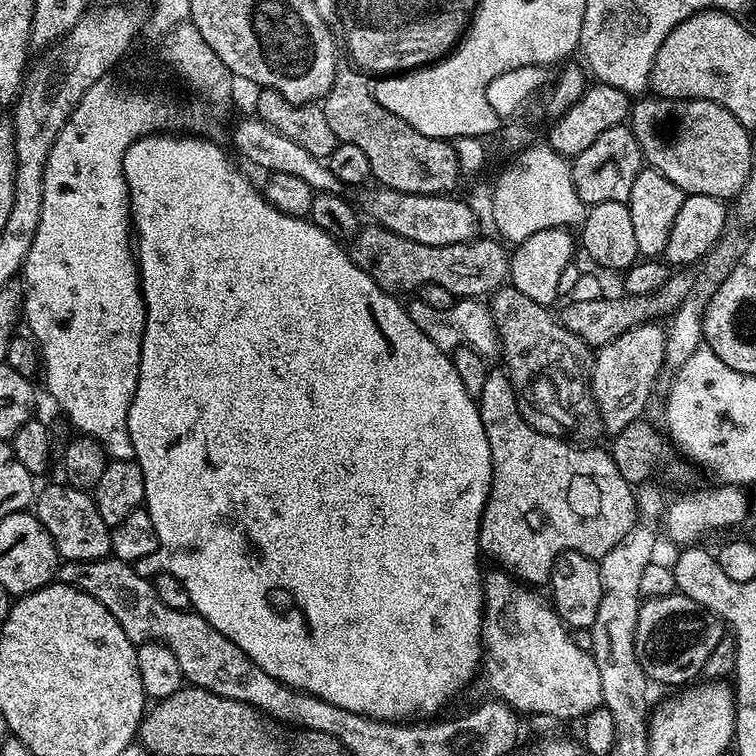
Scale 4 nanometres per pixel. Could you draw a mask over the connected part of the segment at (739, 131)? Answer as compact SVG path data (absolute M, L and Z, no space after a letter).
M655 94L644 98L631 107L630 127L647 167L670 178L689 196L706 194L725 202L739 196L754 166L749 129L709 100L667 100Z

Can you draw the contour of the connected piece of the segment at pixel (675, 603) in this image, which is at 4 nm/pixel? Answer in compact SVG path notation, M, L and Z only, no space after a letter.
M679 594L654 596L640 606L636 627L636 653L644 675L660 684L684 684L703 673L706 658L726 635L725 625L715 612Z

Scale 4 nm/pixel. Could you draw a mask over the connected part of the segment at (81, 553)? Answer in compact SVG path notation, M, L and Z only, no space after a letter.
M67 482L48 484L34 496L34 514L50 534L56 555L66 560L103 560L112 550L110 525L102 522L95 499L83 488L73 488Z

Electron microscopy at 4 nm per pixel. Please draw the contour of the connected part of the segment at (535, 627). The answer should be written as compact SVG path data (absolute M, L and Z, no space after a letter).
M495 570L483 577L484 585L484 611L482 613L482 623L480 625L480 638L482 641L482 680L484 676L484 684L489 688L493 697L499 698L504 703L515 708L517 713L533 712L536 716L553 716L556 720L576 720L579 721L590 710L601 707L604 703L602 698L602 678L598 678L598 666L594 662L591 651L582 649L572 640L573 633L569 631L560 615L557 614L555 608L547 599L544 600L539 596L539 591L533 590L531 587L525 586L521 581L513 578L509 573L503 570Z

